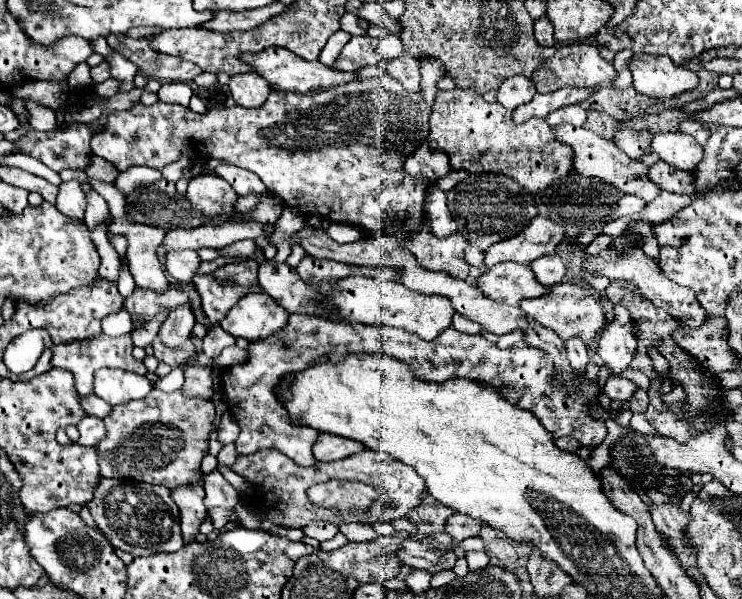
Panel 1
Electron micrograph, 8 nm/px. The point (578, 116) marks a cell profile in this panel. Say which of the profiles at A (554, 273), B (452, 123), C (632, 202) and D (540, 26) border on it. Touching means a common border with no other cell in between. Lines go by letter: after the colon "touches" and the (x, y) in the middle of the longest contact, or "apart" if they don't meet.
A: apart
B: touches (548, 124)
C: apart
D: apart

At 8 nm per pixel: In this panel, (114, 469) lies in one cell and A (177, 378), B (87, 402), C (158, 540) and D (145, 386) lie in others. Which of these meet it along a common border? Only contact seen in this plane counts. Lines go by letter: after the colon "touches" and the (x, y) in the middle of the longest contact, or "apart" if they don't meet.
A: touches (166, 391)
B: touches (107, 413)
C: touches (137, 480)
D: touches (133, 400)

